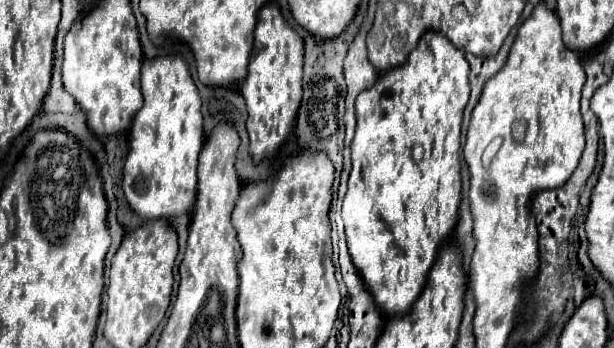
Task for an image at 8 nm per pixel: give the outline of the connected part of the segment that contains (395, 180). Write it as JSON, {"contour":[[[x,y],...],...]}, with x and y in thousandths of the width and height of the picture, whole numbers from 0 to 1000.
{"contour":[[[692,89],[689,112],[682,112],[676,147],[669,147],[663,181],[656,193],[643,193],[630,210],[624,210],[611,244],[598,261],[588,261],[581,290],[578,290],[578,336],[581,336],[581,365],[578,365],[578,394],[572,411],[572,503],[568,503],[568,543],[559,578],[559,635],[562,635],[562,675],[565,675],[565,704],[572,744],[578,767],[585,773],[594,819],[601,825],[604,848],[611,853],[611,871],[617,876],[621,894],[634,905],[660,905],[676,859],[682,853],[682,836],[689,836],[689,813],[695,807],[699,773],[708,756],[712,716],[718,698],[725,698],[735,675],[735,658],[744,641],[744,606],[751,583],[751,474],[748,474],[748,394],[751,394],[751,342],[754,342],[754,313],[764,290],[764,187],[757,175],[757,152],[751,152],[744,135],[738,135],[721,101],[712,89]]]}

